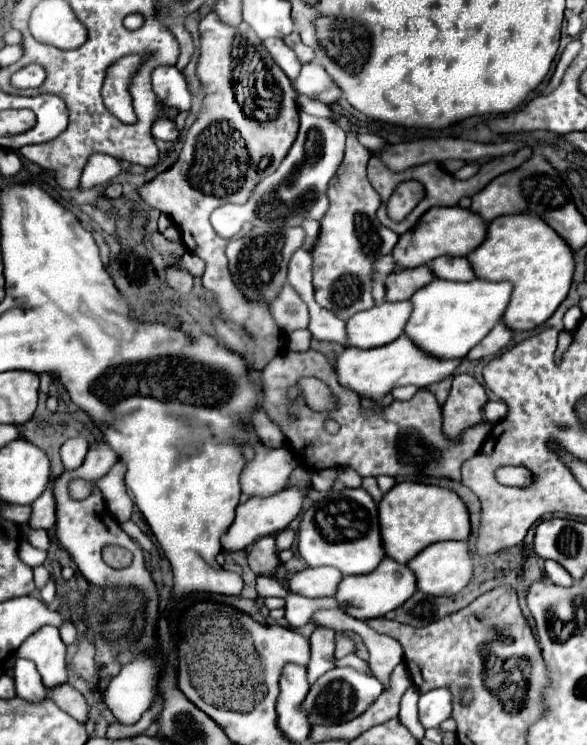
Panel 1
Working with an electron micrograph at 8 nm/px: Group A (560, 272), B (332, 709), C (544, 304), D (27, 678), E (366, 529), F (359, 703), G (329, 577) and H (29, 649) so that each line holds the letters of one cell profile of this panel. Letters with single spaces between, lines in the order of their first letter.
A C
B F
D
E
G
H

